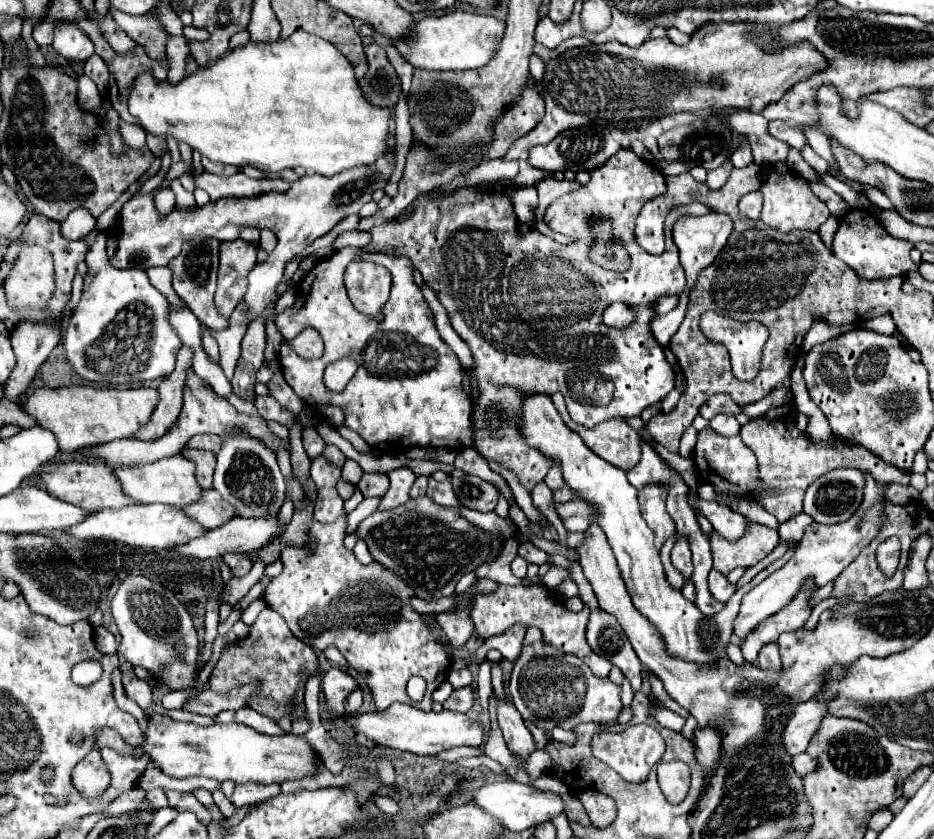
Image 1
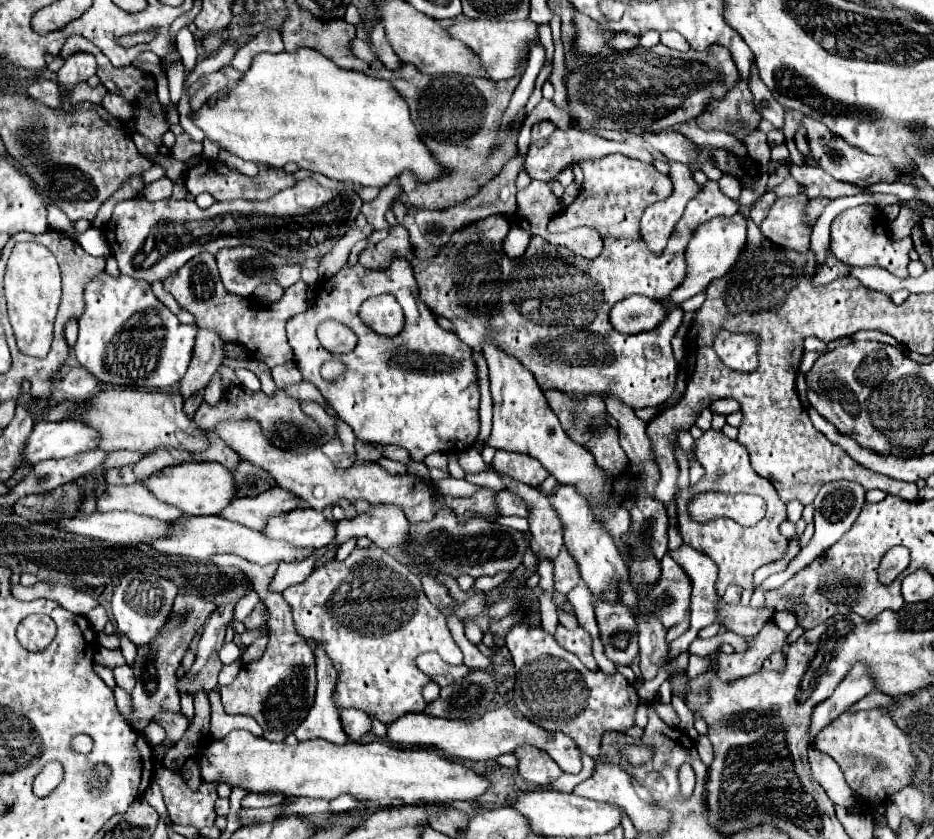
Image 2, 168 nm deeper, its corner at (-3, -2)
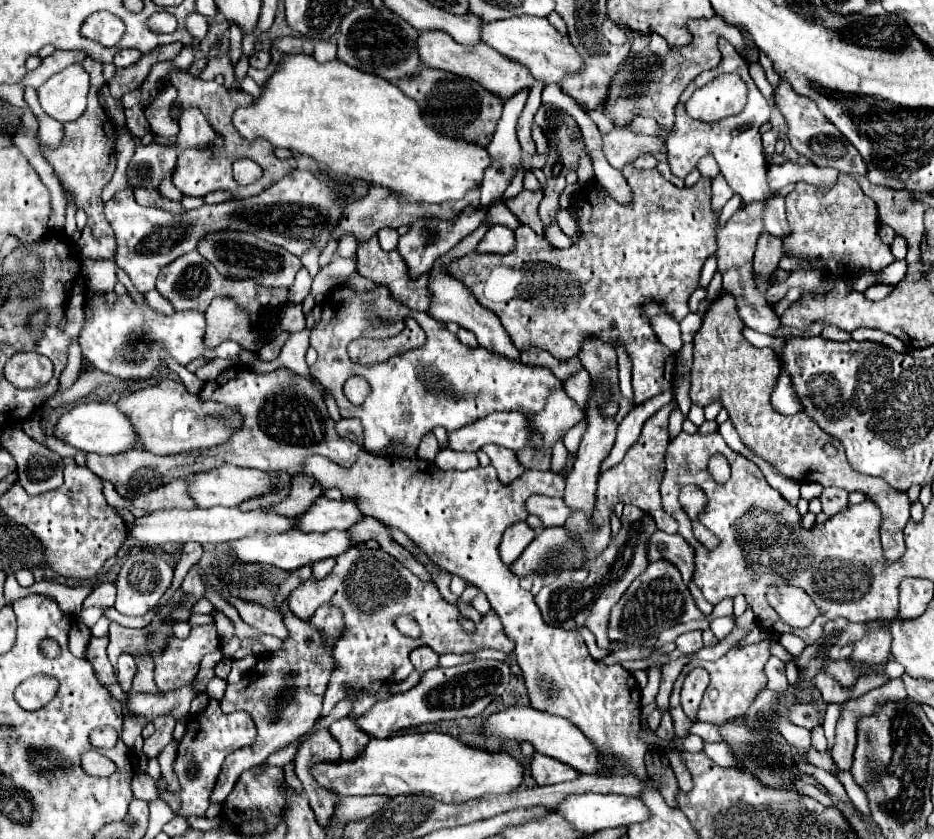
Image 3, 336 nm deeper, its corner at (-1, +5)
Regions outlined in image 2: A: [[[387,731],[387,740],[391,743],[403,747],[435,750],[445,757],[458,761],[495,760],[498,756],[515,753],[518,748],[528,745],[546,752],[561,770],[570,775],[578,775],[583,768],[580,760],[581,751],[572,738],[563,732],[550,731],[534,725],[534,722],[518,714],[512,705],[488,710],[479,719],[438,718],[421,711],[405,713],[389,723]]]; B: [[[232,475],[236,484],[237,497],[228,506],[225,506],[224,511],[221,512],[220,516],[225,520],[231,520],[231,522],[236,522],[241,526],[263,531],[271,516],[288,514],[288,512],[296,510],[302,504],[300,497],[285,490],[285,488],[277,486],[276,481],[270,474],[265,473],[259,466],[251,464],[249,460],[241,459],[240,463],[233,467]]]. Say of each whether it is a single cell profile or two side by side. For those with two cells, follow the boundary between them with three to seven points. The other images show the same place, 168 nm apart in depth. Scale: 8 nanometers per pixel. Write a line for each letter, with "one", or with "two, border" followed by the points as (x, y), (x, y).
A: one
B: two, border (276, 486), (274, 485), (270, 489), (266, 489), (256, 495), (237, 497)

